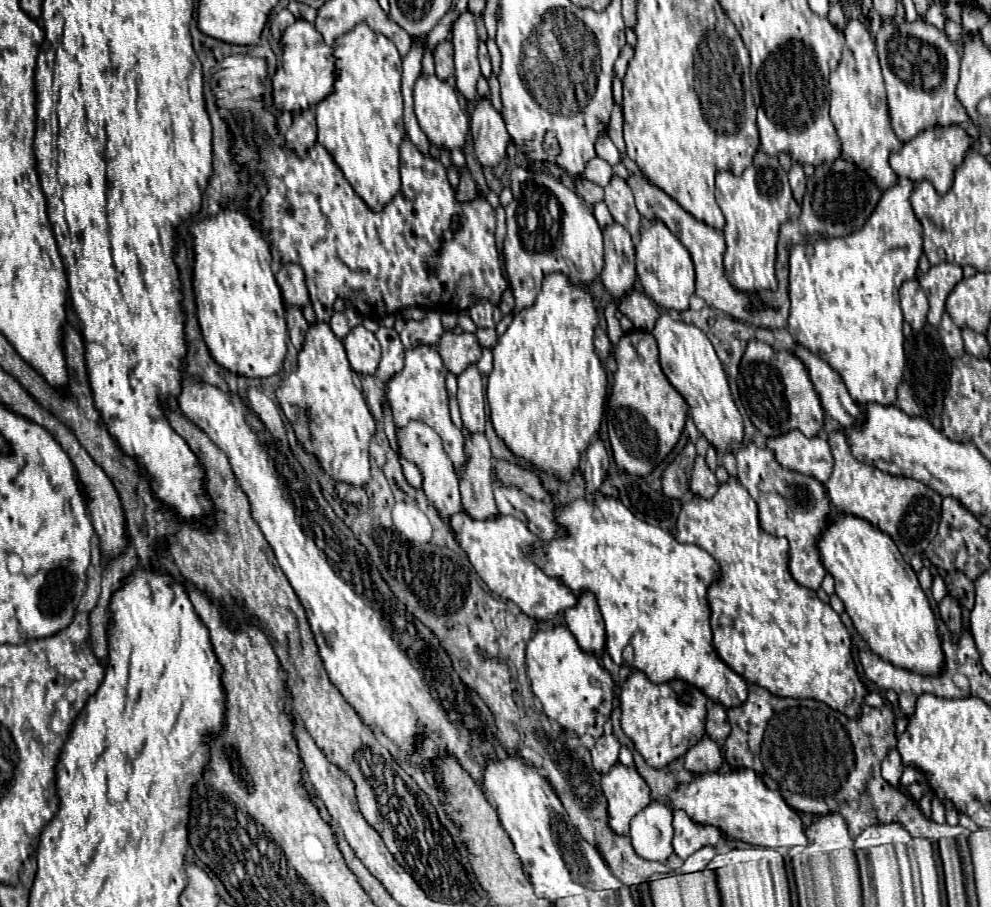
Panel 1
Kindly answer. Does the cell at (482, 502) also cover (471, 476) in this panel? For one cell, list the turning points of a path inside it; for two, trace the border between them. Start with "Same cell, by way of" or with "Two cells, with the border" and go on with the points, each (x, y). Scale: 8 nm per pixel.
Same cell, by way of (477, 488)

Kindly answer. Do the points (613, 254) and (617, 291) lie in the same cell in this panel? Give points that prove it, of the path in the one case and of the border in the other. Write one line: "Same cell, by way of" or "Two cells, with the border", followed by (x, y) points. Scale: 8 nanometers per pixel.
Same cell, by way of (612, 273)

